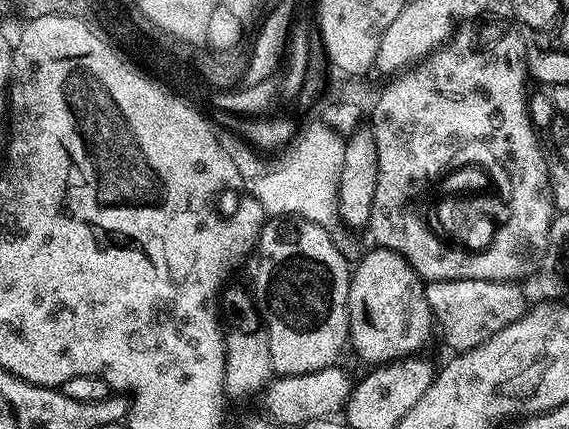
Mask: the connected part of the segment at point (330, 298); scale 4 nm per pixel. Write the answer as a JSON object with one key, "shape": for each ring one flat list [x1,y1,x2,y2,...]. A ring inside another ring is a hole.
{"shape":[[303,217,268,218,256,242,255,297,259,314,269,335,271,368,278,376,305,375,313,371,330,369,336,364,339,352,349,345,348,291,351,286,351,265,335,245,326,226,315,224]]}

